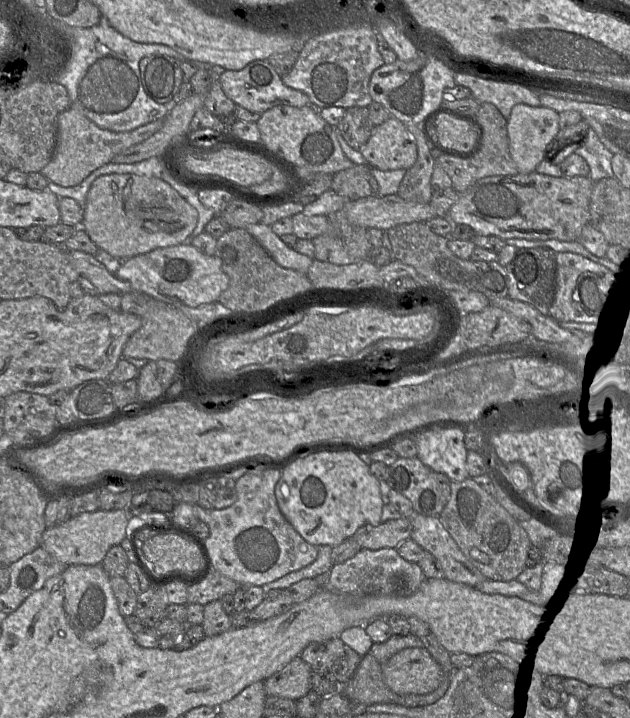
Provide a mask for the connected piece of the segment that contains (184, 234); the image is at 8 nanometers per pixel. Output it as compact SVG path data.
M107 174L94 180L87 193L81 226L91 240L111 256L127 260L157 248L184 243L198 223L198 212L168 183L156 177L135 174Z

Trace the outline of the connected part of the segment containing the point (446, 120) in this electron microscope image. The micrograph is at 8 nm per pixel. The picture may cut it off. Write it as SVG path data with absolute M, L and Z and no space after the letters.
M439 114L429 126L429 133L434 140L448 148L469 153L481 142L479 128L449 114Z

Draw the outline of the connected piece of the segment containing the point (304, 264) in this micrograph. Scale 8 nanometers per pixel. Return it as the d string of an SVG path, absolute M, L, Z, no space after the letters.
M257 223L249 225L246 230L258 241L278 265L307 275L313 259L286 245L272 231L271 226Z

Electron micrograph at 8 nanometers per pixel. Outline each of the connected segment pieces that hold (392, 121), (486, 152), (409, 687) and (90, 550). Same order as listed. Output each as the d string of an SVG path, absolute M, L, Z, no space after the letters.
M390 117L382 124L375 126L368 141L359 149L370 167L382 171L409 169L417 160L417 145L408 127L395 117Z
M491 103L480 104L475 114L482 131L482 143L479 152L468 159L460 159L447 155L437 154L436 164L438 164L451 178L452 187L458 193L463 193L478 180L497 175L515 175L518 168L509 152L507 119Z
M425 647L403 649L383 665L386 685L397 694L426 694L442 682L444 670Z
M124 509L81 513L72 516L65 523L46 528L41 537L44 550L59 562L71 565L101 565L108 550L115 545L120 545L126 538L126 527L129 515Z

